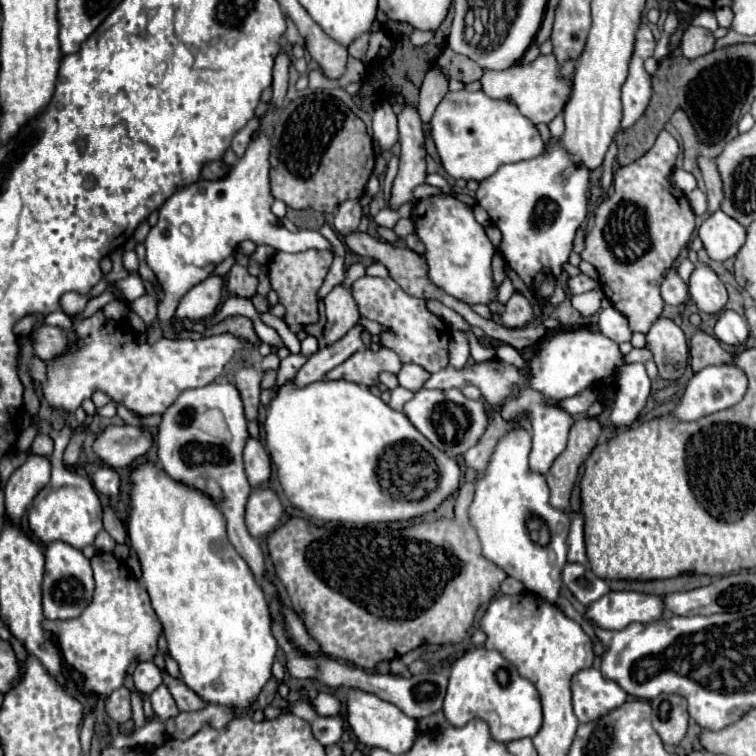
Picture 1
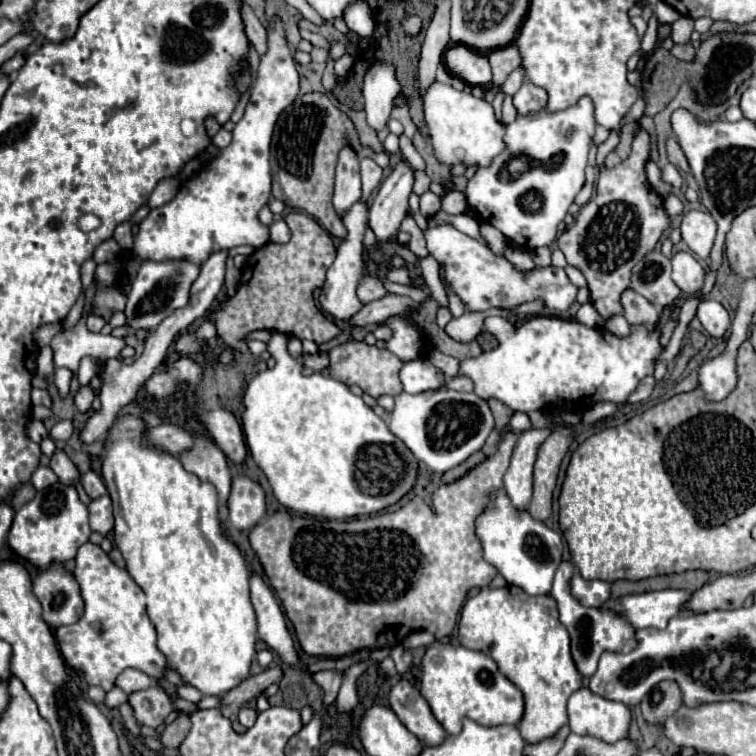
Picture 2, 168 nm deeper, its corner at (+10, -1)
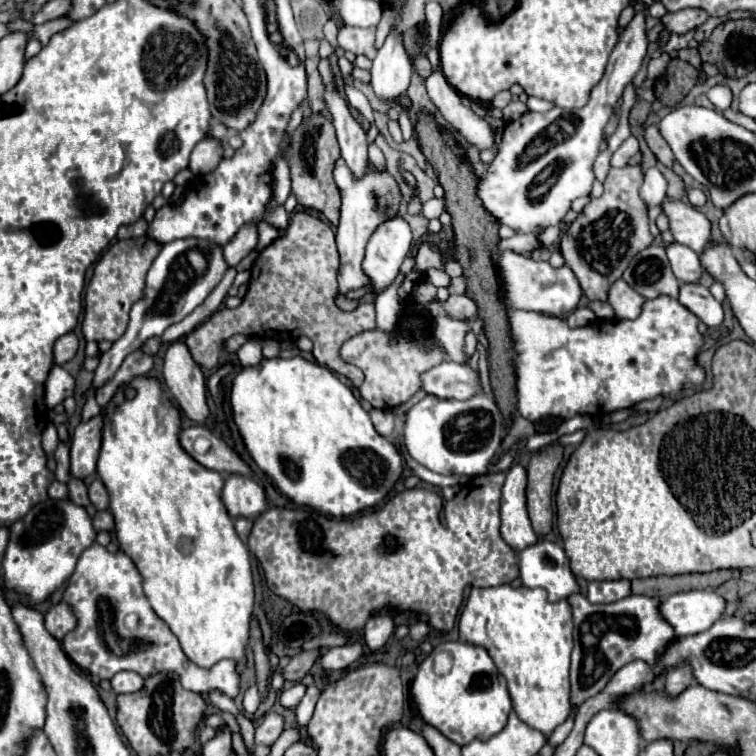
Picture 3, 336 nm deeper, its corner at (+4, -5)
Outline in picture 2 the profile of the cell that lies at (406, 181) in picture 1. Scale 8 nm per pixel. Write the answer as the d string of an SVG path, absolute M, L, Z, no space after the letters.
M400 159L380 185L380 191L370 207L370 227L376 233L378 243L386 243L392 235L398 233L398 227L408 211L412 185L414 171L404 159Z

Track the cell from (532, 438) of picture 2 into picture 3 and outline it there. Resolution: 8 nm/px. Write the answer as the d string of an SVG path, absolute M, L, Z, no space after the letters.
M514 465L506 475L500 501L500 535L514 549L522 551L538 541L532 525L528 523L528 511L524 507L524 467Z

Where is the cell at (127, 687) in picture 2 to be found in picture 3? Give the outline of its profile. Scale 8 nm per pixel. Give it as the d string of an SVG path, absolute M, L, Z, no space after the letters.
M132 671L116 673L110 679L110 683L112 683L114 693L134 693L134 691L140 691L140 687L144 687L144 679Z

